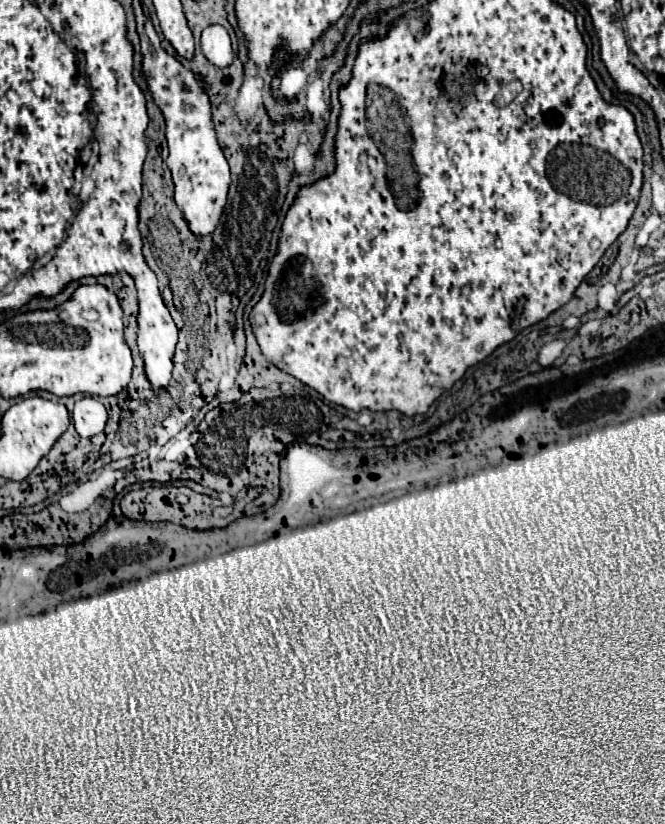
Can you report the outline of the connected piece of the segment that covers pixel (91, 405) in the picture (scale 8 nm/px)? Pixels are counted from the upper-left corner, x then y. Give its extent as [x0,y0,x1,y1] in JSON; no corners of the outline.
[72,397,108,437]

